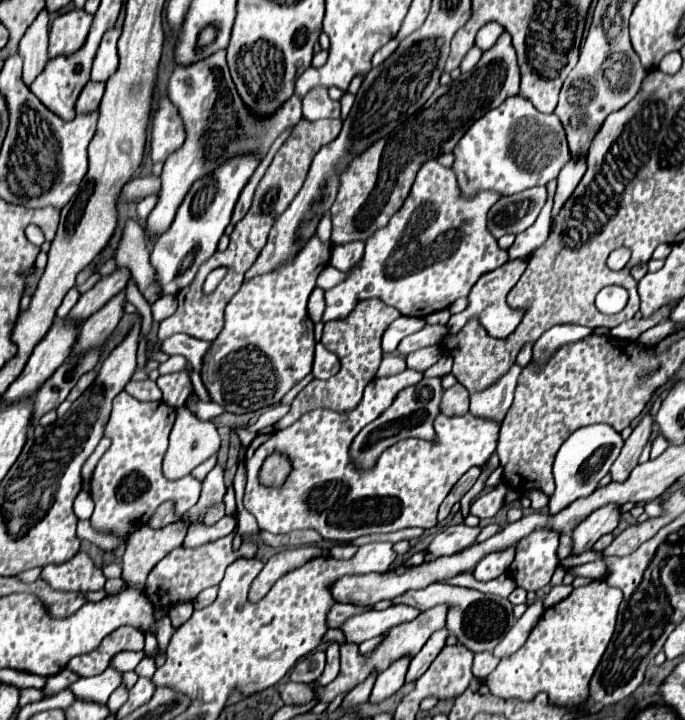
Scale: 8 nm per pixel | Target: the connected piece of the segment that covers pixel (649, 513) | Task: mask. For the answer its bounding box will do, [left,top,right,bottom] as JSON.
[637,497,662,523]

